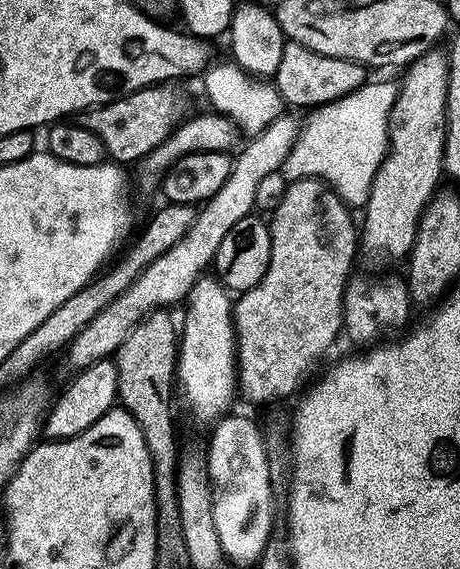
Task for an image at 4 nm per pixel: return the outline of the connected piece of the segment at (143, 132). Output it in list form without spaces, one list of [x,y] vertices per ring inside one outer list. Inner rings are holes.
[[[158,85],[145,87],[130,95],[112,99],[80,116],[80,123],[99,141],[103,141],[106,156],[118,165],[136,164],[155,145],[159,145],[186,118],[185,95],[177,85]]]

